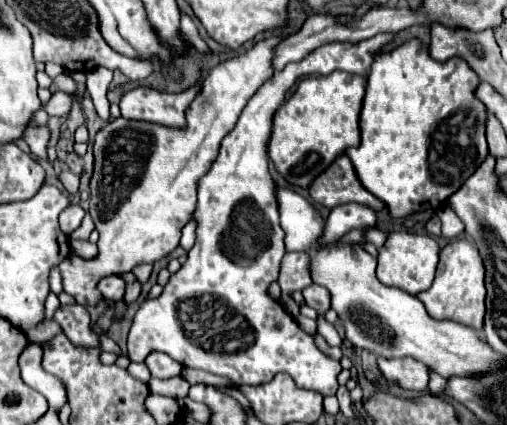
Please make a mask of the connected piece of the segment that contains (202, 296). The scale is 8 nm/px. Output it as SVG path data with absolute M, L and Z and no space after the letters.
M378 34L378 36L372 36L372 38L362 40L362 42L358 42L358 44L352 44L352 42L332 42L332 44L324 44L324 46L320 46L320 48L312 50L302 62L288 64L288 68L284 68L284 72L276 72L276 74L272 76L272 80L268 80L268 82L260 88L260 92L256 92L256 96L252 96L252 100L250 100L250 102L246 104L246 108L242 110L240 120L236 122L234 130L222 140L218 158L212 162L208 174L206 174L206 176L200 180L200 184L198 184L198 206L196 206L196 210L194 210L194 216L196 216L196 222L198 222L198 230L196 230L196 244L194 244L194 248L188 252L188 260L182 264L182 268L180 268L176 274L170 276L170 282L164 286L164 292L162 292L158 298L146 300L146 302L140 306L140 310L136 312L136 316L134 316L134 322L132 322L132 328L130 328L130 334L128 334L128 356L130 356L132 362L142 362L150 352L166 352L166 354L170 354L174 360L178 360L184 368L196 368L196 370L206 370L206 372L210 372L210 374L228 376L230 380L234 380L234 382L240 384L240 386L246 386L246 384L264 384L264 382L270 382L278 372L288 372L288 374L296 380L296 384L298 384L300 388L316 390L316 392L320 392L322 396L336 394L336 390L338 390L338 380L336 380L336 376L338 376L340 370L342 370L340 362L334 360L334 358L330 358L330 356L324 354L322 350L318 350L318 346L316 346L316 342L314 342L314 336L312 336L312 334L306 334L306 332L298 326L298 322L296 322L288 312L284 312L284 308L280 308L280 302L274 300L274 298L268 294L268 286L276 280L276 272L278 272L280 260L282 260L282 256L284 256L284 232L280 232L280 228L278 228L278 212L276 212L278 204L276 204L276 196L272 196L272 184L274 184L274 180L272 180L270 170L268 170L266 144L268 144L270 134L272 134L272 118L274 118L274 112L276 112L276 108L284 102L286 90L288 90L298 78L310 76L310 74L322 74L322 76L324 76L324 74L332 74L334 70L344 70L344 72L350 72L350 74L368 76L376 52L382 48L382 44L390 42L390 38L392 38L390 34L388 34L388 36Z

